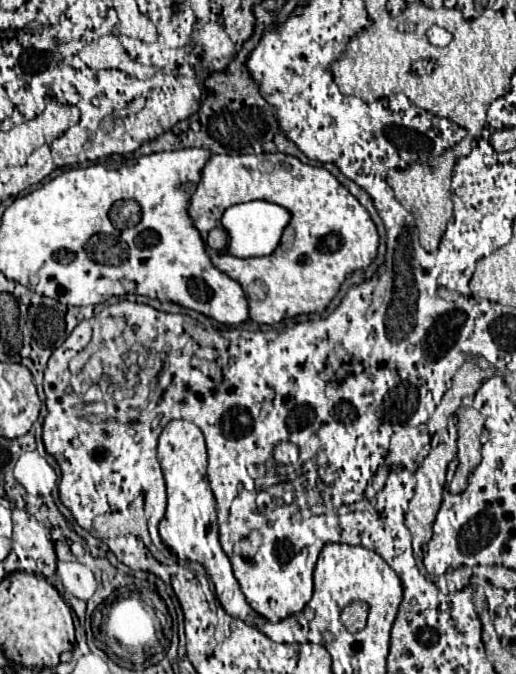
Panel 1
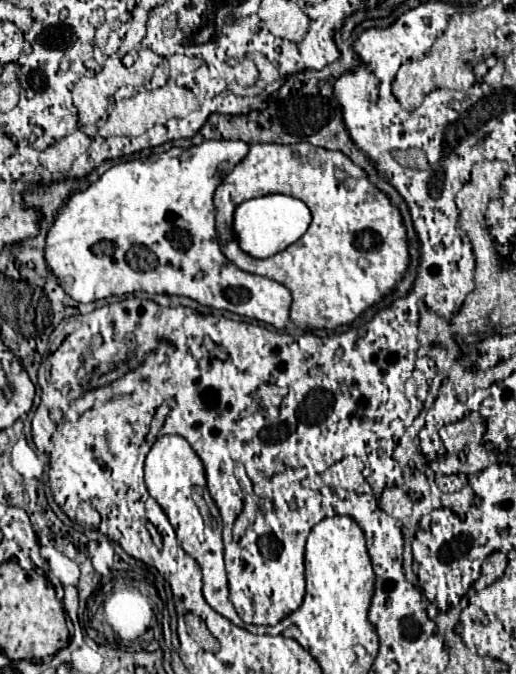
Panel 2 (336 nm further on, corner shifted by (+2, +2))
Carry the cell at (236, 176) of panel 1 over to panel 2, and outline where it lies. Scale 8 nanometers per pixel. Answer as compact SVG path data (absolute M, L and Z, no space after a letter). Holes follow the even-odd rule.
M259 143L251 145L247 157L235 165L227 177L215 189L215 211L217 211L217 237L223 255L235 263L239 269L255 275L269 277L279 281L291 291L291 321L299 329L335 329L343 323L351 323L357 319L367 307L381 301L383 295L395 289L397 281L403 277L409 265L409 251L405 241L405 227L401 221L401 213L389 203L389 199L369 183L365 171L357 167L349 157L341 151L329 151L323 147L315 147L311 143L295 143L295 145L275 145L275 143ZM269 193L283 193L301 199L311 215L313 221L309 231L285 251L269 257L269 259L253 259L243 253L237 245L237 237L231 231L233 209L253 197L263 197Z

